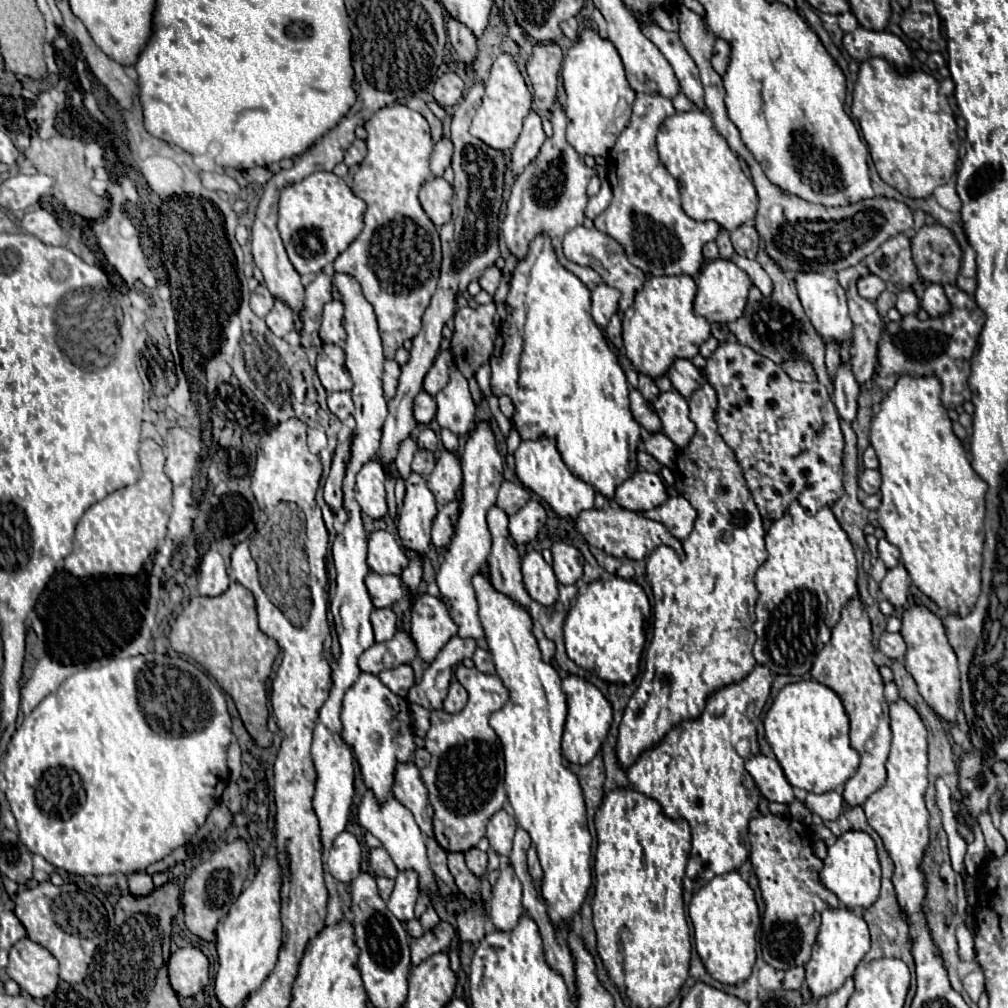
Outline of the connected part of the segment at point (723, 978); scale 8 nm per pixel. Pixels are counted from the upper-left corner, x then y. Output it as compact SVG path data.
M736 871L714 877L694 893L688 913L694 925L696 951L710 977L722 985L744 983L756 961L756 929L760 925L760 913L750 885Z

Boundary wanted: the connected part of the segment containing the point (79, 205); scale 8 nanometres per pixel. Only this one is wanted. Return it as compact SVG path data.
M54 135L52 139L32 139L32 145L24 151L26 159L32 161L32 165L46 175L52 175L56 179L54 185L54 197L64 203L64 207L72 213L82 215L84 219L100 219L108 213L108 199L98 197L90 189L90 181L94 177L94 171L84 165L84 143L76 137L64 137Z

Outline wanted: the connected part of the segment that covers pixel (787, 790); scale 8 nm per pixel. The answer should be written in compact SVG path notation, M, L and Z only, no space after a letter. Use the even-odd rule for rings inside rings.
M754 755L754 757L746 759L744 767L752 775L760 793L768 801L786 803L786 805L790 805L794 801L794 789L792 789L792 785L788 785L788 779L784 777L784 771L774 757Z

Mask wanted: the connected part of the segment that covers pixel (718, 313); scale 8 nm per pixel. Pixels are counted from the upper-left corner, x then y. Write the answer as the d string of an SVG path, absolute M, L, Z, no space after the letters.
M714 259L708 261L698 277L698 293L694 299L694 311L708 321L718 321L718 323L730 323L742 317L746 301L748 301L748 291L752 287L750 277L746 271L742 271L736 263L724 261L724 259Z

